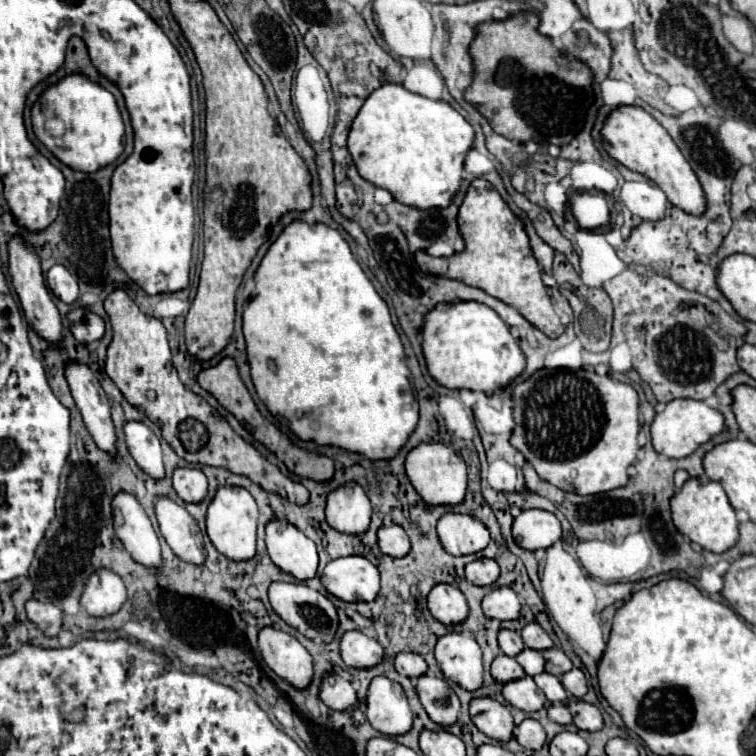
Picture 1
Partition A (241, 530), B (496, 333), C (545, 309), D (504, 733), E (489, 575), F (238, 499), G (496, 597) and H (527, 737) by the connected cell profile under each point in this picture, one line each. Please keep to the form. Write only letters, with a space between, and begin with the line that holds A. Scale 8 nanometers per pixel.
A F
B
C
D
E
G
H

